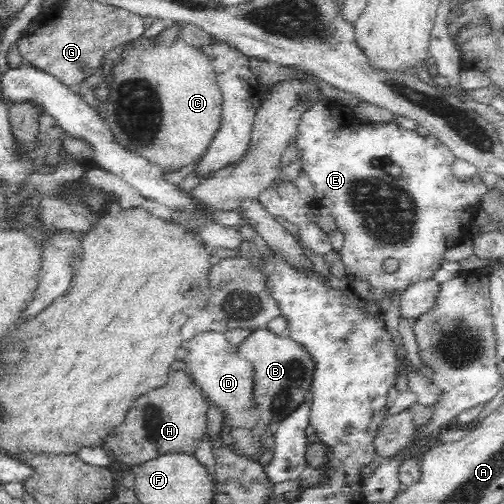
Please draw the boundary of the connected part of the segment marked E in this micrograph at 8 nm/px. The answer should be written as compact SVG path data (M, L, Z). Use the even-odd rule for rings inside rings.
M320 91L316 94L316 101L305 109L304 114L302 114L301 122L297 127L296 133L293 138L290 139L290 143L296 144L300 156L298 160L300 162L300 173L304 173L305 176L312 182L314 186L316 195L312 198L310 203L311 206L326 206L330 210L330 214L334 216L336 223L336 228L344 234L344 243L342 250L338 252L340 254L340 260L344 264L345 276L351 278L351 280L360 279L360 282L364 283L368 287L368 293L365 296L367 302L376 303L380 300L384 300L386 296L394 296L396 292L402 294L405 288L411 286L411 284L422 283L424 281L430 280L436 272L440 270L440 266L444 264L444 254L446 250L450 250L452 246L456 246L462 240L470 238L470 230L474 218L481 208L482 196L486 194L488 188L481 181L479 175L474 175L472 178L466 181L460 181L456 178L455 173L452 172L451 167L454 163L454 154L436 139L434 136L426 136L426 138L417 134L414 130L406 130L406 128L401 128L395 122L393 124L376 124L372 126L371 122L361 120L356 116L356 112L352 111L352 106L346 107L343 105L338 105L330 101L325 95L322 95ZM392 166L400 168L400 174L398 176L391 176L387 170L390 170ZM387 258L395 258L400 263L400 268L396 272L386 272L383 268L384 261Z

